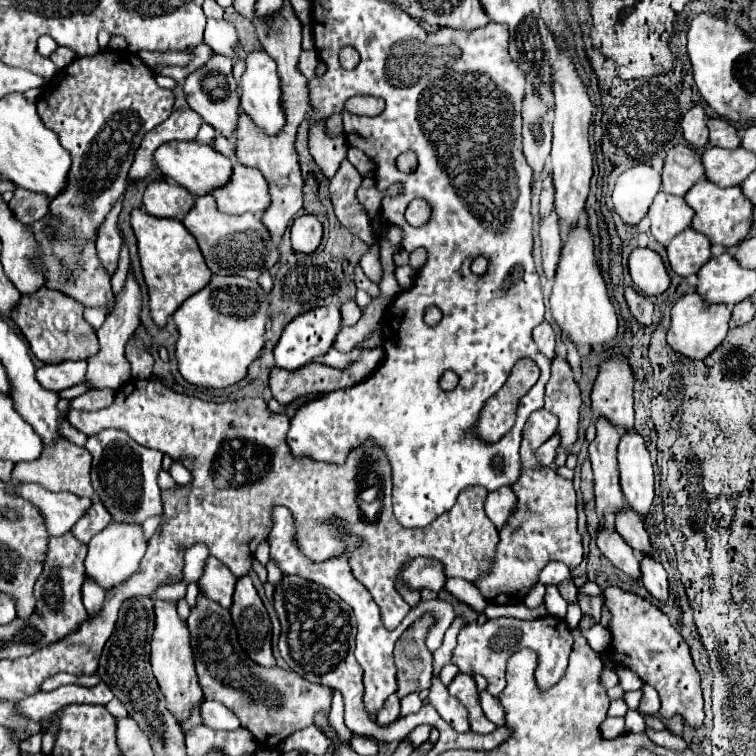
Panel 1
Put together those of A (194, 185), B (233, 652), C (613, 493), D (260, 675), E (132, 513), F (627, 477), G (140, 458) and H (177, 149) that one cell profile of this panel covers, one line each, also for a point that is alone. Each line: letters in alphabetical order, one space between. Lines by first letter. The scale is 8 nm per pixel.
A H
B D
C
E G
F

